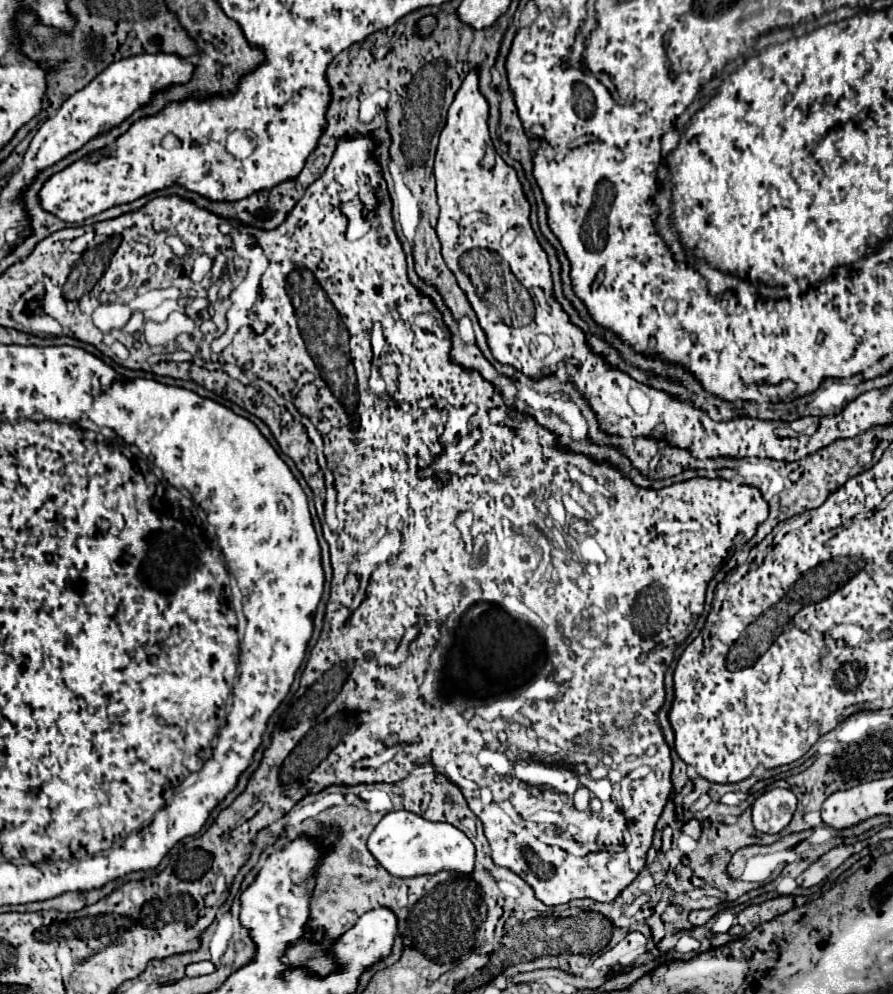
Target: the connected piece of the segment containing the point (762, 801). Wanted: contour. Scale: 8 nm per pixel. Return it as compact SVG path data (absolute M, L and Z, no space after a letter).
M773 788L752 804L754 828L764 834L778 834L790 823L797 807L797 797L785 788Z

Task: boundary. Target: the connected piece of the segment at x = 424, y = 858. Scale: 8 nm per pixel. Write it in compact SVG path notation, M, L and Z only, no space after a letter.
M412 812L386 814L370 834L367 847L372 856L398 878L438 874L442 870L472 874L476 864L476 848L462 830L446 822L428 822Z

